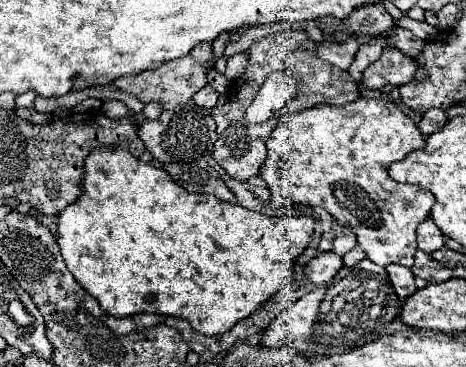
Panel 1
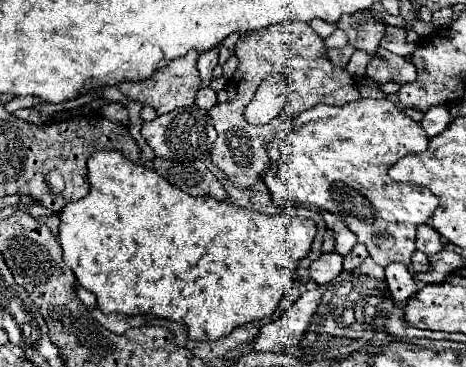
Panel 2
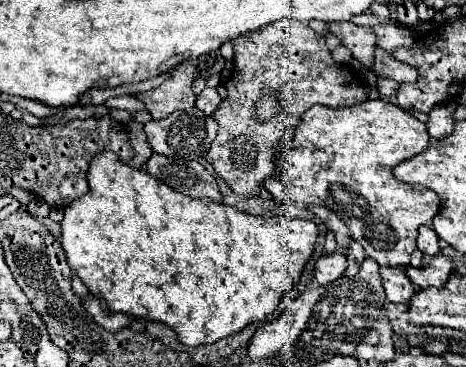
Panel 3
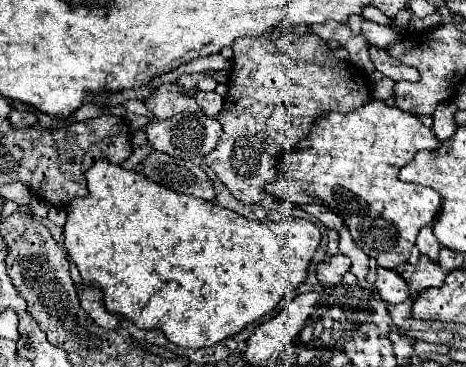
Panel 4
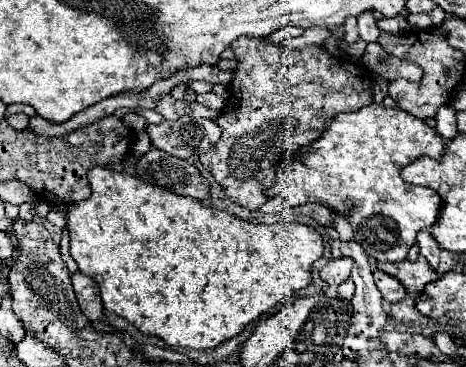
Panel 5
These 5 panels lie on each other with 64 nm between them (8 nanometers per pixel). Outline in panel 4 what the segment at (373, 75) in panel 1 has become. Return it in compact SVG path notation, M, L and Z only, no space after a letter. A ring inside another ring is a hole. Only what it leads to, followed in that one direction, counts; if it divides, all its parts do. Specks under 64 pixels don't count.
M370 46L370 58L372 58L372 62L374 62L374 66L376 66L378 72L382 72L384 76L388 76L388 78L392 78L392 80L396 80L396 82L400 82L400 80L410 80L410 82L420 80L420 74L418 74L416 68L402 64L400 60L392 58L392 56L390 56L386 50L382 50L382 48Z

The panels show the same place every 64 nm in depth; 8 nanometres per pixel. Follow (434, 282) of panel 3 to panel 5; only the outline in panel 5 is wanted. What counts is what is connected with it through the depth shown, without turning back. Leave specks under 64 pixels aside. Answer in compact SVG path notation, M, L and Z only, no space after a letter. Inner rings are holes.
M418 256L416 262L404 260L400 264L378 264L378 270L392 274L394 278L398 278L404 284L404 288L408 292L416 292L416 294L420 294L428 282L438 280L438 272L434 268L430 268L430 264L428 264L428 260L424 260L424 256Z

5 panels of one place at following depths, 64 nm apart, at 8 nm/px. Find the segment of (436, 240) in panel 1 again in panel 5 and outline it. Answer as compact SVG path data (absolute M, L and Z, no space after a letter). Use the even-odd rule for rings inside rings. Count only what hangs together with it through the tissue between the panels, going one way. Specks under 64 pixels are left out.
M422 230L418 234L418 246L420 246L420 254L430 262L430 266L432 268L438 268L438 252L440 252L440 246L434 240L434 236L430 234L430 230Z

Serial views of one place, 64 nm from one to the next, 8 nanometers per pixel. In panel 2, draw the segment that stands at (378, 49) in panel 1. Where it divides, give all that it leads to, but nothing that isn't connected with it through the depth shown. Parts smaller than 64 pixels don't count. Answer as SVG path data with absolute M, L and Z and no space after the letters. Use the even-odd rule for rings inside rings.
M356 50L347 64L346 69L354 79L359 80L365 74L366 68L371 60L372 56L364 51Z

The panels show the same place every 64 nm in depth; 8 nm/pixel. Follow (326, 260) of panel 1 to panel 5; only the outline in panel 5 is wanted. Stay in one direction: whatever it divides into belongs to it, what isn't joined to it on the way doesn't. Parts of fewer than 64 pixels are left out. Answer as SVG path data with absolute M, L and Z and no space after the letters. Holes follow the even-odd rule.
M334 258L320 270L320 278L324 282L340 284L350 276L350 270L352 270L352 258Z

